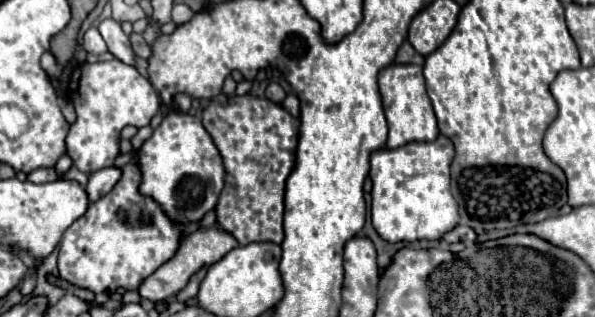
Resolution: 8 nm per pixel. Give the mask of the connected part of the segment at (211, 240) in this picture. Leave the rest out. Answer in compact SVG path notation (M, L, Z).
M213 225L211 229L197 229L185 241L181 241L177 253L165 265L161 265L161 269L157 269L157 273L151 273L149 277L145 277L145 281L141 281L141 285L139 285L137 291L145 299L163 301L163 299L179 293L187 285L187 281L191 279L191 275L195 271L199 271L203 265L217 263L221 257L225 257L235 247L237 247L237 241L229 233L225 233L219 225Z

